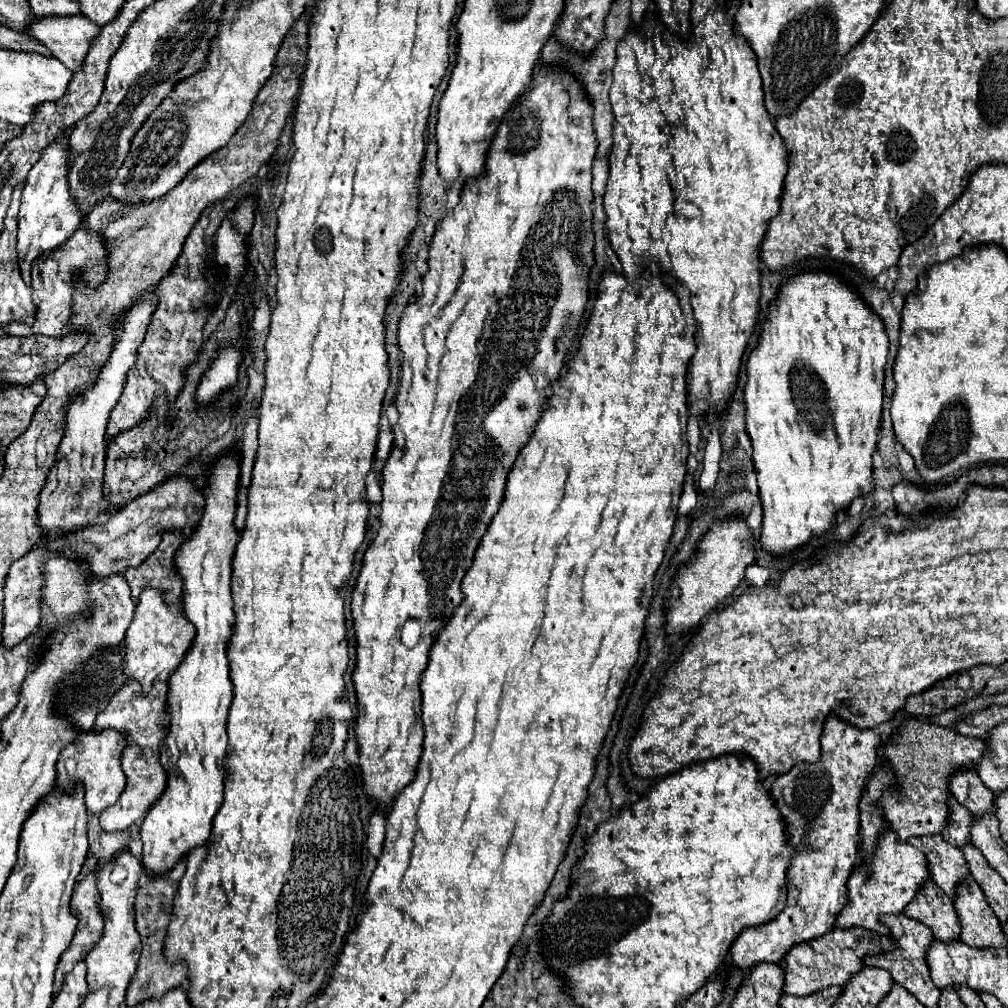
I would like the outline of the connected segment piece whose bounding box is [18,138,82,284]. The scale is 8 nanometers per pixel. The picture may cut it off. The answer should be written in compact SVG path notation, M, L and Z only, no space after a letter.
M66 138L60 140L60 144L52 144L52 148L44 150L44 156L36 162L36 166L32 166L22 188L18 212L18 262L26 284L30 284L32 262L40 254L60 248L82 222L82 212L76 208L72 196L68 194L68 152L64 142Z

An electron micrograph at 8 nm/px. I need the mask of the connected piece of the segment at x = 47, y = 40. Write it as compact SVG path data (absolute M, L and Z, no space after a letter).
M48 16L38 18L28 34L48 46L54 58L76 72L82 68L90 44L100 34L100 26L84 16Z

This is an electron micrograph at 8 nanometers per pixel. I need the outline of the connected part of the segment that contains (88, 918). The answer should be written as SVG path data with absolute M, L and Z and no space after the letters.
M88 856L86 858L86 862L84 862L84 868L82 868L82 874L80 874L80 878L78 878L78 882L76 884L80 884L78 886L78 890L72 894L72 904L70 904L70 910L76 914L76 918L78 918L78 926L76 926L76 932L74 932L74 938L72 938L72 944L68 946L68 950L62 954L62 958L60 958L60 962L58 962L58 968L56 968L56 976L54 976L54 996L62 990L62 980L64 980L64 976L74 968L74 964L76 962L80 962L80 960L84 960L84 956L94 948L94 944L96 944L96 940L100 940L100 936L102 936L102 916L100 916L100 910L96 908L96 876L98 876L98 872L94 872L94 868L98 868L98 858L96 856Z

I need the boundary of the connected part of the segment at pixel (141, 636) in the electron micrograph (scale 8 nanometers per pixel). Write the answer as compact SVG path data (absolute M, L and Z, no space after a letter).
M146 588L140 594L140 602L136 606L134 620L124 638L124 644L126 644L124 672L128 672L130 678L138 680L144 688L144 694L148 694L152 690L152 684L158 678L158 674L162 674L162 672L172 674L180 666L194 636L196 636L196 628L192 622L188 622L184 612L180 608L170 610L162 598L162 590Z

